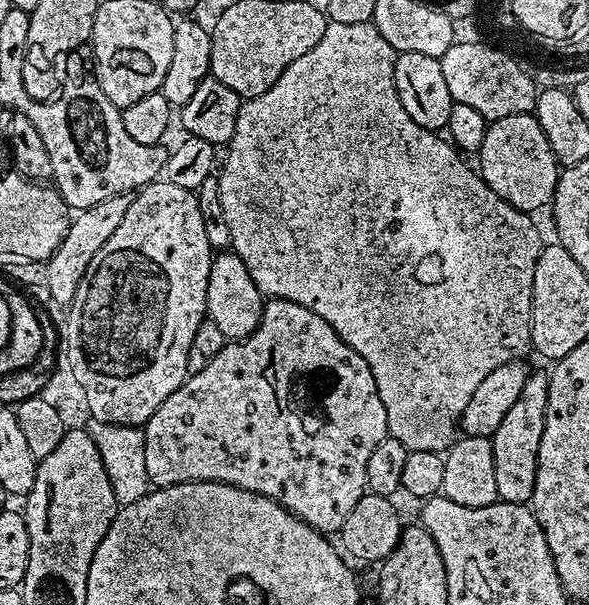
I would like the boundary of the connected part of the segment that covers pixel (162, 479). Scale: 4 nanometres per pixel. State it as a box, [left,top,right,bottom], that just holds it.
[143,299,388,534]

